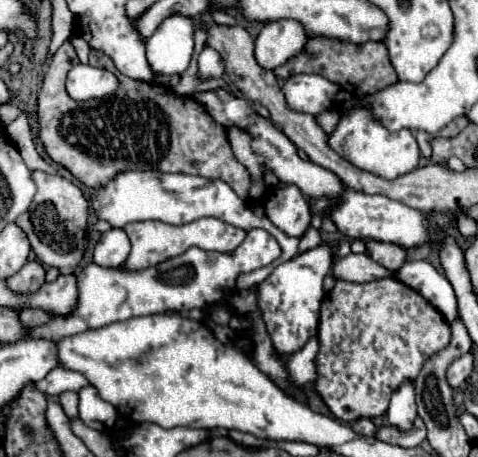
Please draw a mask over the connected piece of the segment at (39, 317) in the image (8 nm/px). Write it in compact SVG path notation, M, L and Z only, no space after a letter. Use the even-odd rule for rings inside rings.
M21 309L19 311L19 321L21 321L21 325L25 325L25 329L35 329L37 325L47 325L49 319L51 317L39 309Z

